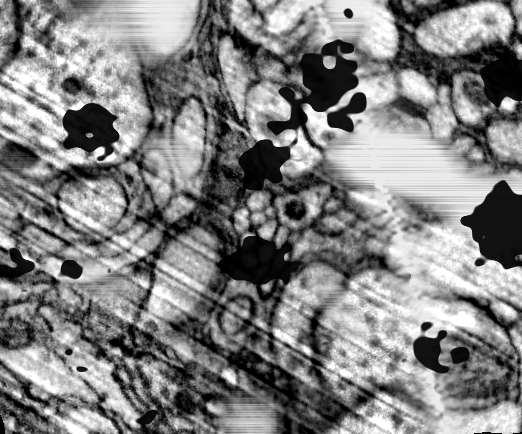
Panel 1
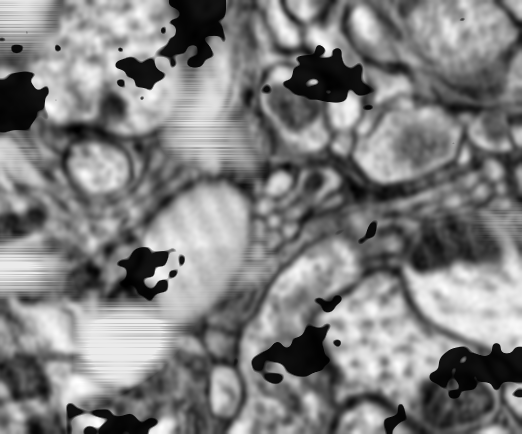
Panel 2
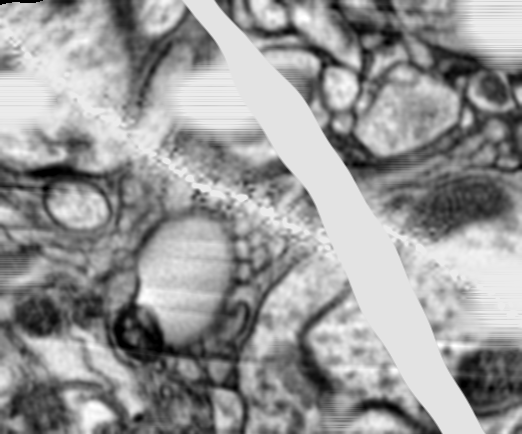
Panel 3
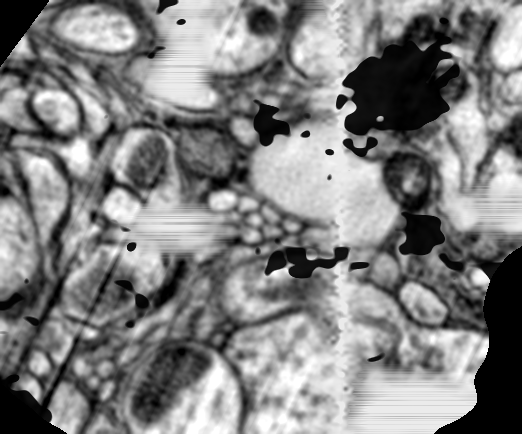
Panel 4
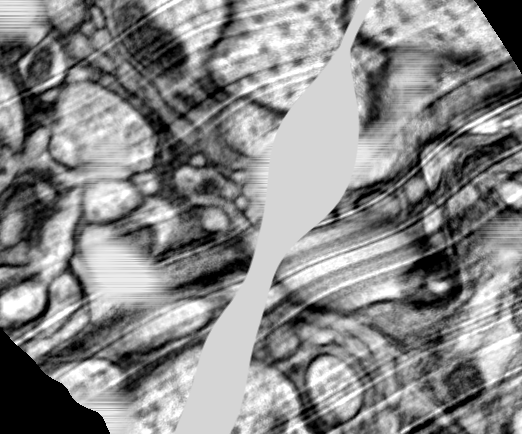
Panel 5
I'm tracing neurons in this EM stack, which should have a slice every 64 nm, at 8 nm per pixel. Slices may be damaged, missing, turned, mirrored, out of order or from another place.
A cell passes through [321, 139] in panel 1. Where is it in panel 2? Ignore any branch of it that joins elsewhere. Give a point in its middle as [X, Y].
[344, 109]

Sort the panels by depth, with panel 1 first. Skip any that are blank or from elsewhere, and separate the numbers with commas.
1, 5, 3, 2, 4

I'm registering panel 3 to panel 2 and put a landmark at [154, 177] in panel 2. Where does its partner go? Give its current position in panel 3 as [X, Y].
[131, 211]

